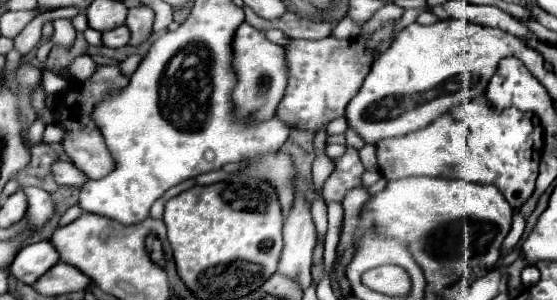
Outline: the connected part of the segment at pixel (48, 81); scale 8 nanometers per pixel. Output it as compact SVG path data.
M42 69L42 81L45 90L45 97L59 93L70 87L69 81L56 75L50 70Z

